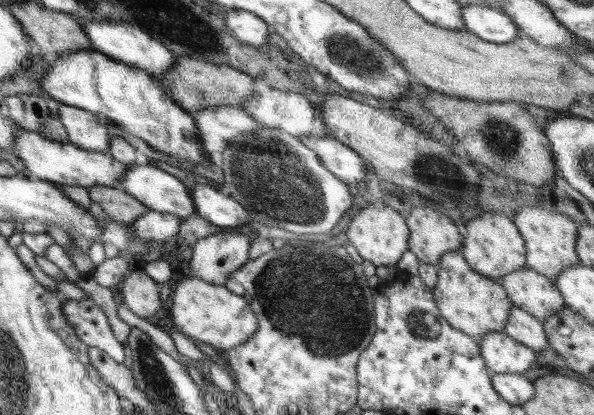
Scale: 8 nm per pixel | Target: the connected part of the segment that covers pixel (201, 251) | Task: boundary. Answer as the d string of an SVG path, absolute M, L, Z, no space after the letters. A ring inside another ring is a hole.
M218 232L199 239L192 247L193 253L188 269L193 277L205 280L211 285L224 286L229 275L233 275L248 261L251 243L250 238L241 233L235 234L235 232L227 232L227 234L219 234Z

